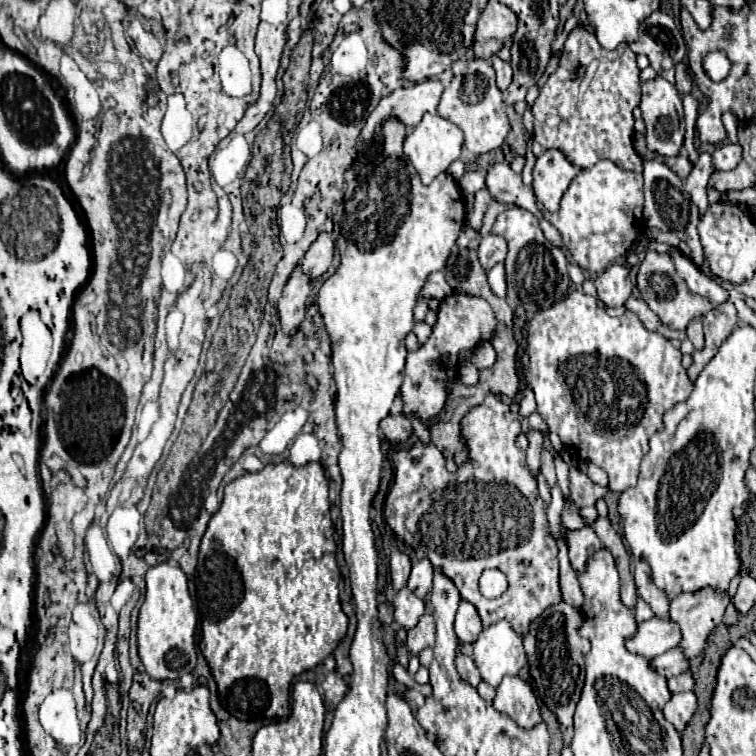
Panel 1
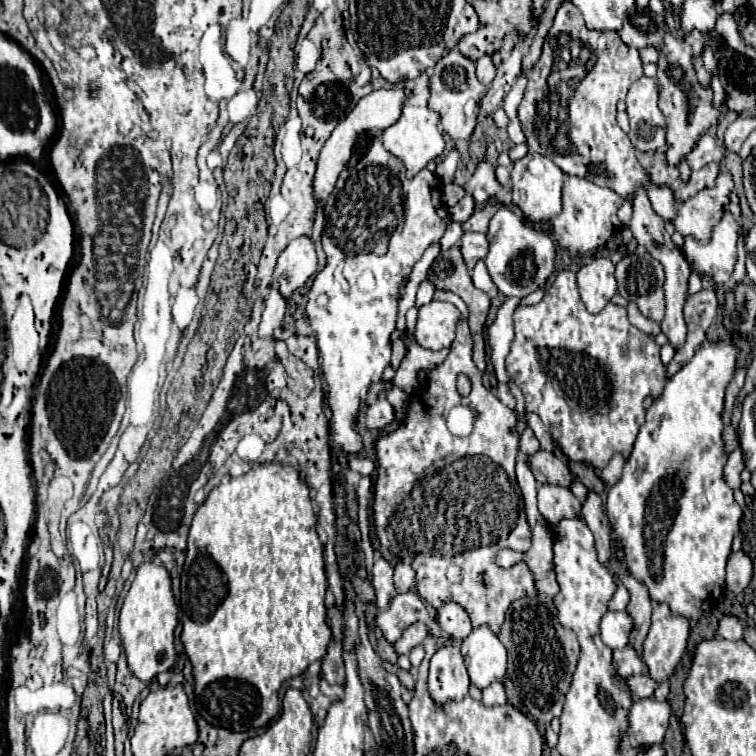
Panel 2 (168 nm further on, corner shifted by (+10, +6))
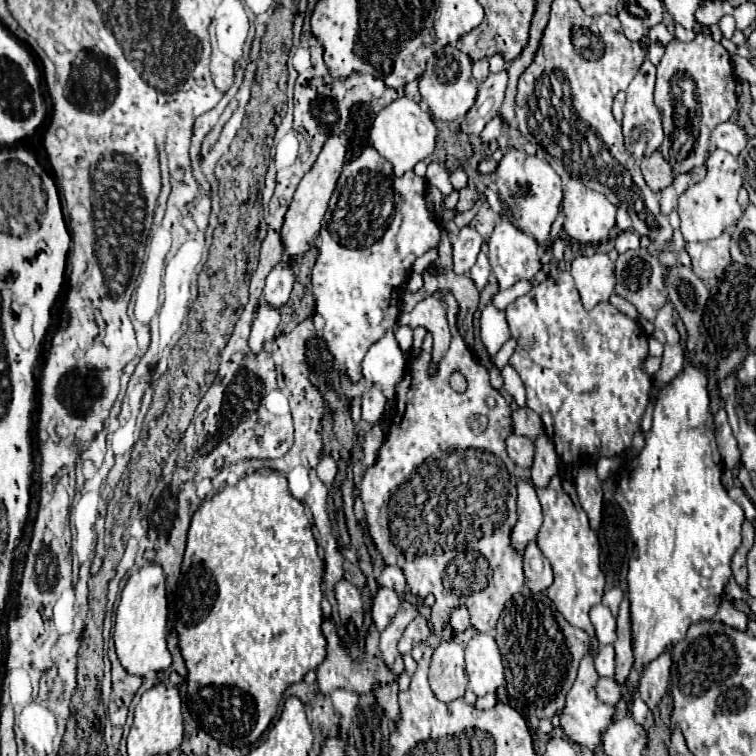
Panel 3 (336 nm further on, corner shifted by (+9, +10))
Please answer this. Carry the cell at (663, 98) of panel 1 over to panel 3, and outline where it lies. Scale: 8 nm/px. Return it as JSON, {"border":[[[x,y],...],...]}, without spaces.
{"border":[[[649,58],[643,62],[641,70],[633,78],[633,82],[627,88],[627,100],[623,108],[623,138],[627,150],[633,154],[633,158],[641,160],[649,154],[653,154],[661,142],[663,142],[663,126],[661,126],[661,114],[653,104],[653,86],[655,86],[655,66],[649,62]]]}

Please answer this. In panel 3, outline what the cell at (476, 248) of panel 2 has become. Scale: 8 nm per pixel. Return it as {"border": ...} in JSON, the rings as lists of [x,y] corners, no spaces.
{"border":[[[465,226],[459,230],[457,236],[453,236],[451,242],[453,242],[453,270],[457,274],[467,274],[477,260],[483,238],[477,234],[477,230]]]}

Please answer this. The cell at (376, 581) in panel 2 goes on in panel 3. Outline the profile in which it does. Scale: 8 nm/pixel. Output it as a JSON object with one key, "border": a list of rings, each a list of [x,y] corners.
{"border":[[[379,588],[377,596],[375,596],[375,602],[373,602],[373,622],[375,622],[379,632],[383,632],[385,626],[393,620],[393,614],[397,612],[399,602],[401,600],[393,590]]]}

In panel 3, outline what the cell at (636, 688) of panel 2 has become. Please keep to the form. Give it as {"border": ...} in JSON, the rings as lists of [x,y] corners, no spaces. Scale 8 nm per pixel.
{"border":[[[599,678],[595,690],[597,690],[597,698],[601,698],[601,702],[605,704],[617,704],[619,700],[629,700],[627,686],[617,684],[611,678]]]}

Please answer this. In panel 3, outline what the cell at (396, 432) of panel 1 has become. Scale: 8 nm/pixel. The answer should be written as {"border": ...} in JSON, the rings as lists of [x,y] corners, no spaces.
{"border":[[[373,384],[363,396],[361,396],[361,418],[369,424],[375,424],[385,412],[385,396],[381,392],[379,384]]]}

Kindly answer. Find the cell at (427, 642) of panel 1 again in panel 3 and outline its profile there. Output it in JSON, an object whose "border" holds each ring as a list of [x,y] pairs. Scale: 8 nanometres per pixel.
{"border":[[[423,616],[413,618],[413,620],[409,622],[409,626],[405,628],[403,636],[401,636],[401,642],[399,642],[399,652],[401,652],[401,654],[411,652],[411,648],[413,648],[415,644],[425,642],[425,640],[429,638],[429,634],[431,634],[431,630],[429,630],[427,620],[425,620]]]}

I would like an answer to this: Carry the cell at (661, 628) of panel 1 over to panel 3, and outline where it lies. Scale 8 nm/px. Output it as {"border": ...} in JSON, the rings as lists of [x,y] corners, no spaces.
{"border":[[[597,604],[589,612],[589,618],[595,626],[595,636],[597,636],[599,644],[613,644],[617,634],[615,634],[615,618],[613,618],[611,610],[603,604]]]}

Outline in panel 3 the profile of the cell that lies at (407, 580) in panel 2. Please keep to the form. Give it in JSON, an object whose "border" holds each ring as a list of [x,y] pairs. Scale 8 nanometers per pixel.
{"border":[[[385,566],[383,572],[377,576],[377,586],[385,586],[385,588],[391,588],[395,590],[397,594],[403,594],[405,592],[405,576],[403,576],[403,570],[397,568],[397,566]]]}

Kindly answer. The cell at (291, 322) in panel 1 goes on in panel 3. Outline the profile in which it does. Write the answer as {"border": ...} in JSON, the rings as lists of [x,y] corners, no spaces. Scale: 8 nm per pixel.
{"border":[[[259,306],[253,326],[251,326],[251,334],[249,334],[251,352],[259,354],[263,344],[277,336],[277,324],[279,324],[279,310],[269,308],[269,306]]]}

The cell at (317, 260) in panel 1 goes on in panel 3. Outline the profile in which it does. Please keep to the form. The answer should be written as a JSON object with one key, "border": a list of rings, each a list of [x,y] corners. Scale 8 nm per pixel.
{"border":[[[281,260],[267,276],[267,284],[263,288],[261,302],[265,306],[281,308],[289,300],[293,284],[295,284],[295,266],[289,266]]]}

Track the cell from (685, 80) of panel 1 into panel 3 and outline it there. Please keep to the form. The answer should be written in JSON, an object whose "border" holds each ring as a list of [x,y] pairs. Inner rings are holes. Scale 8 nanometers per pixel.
{"border":[[[697,34],[693,42],[675,40],[673,44],[667,44],[665,56],[657,64],[655,106],[661,112],[665,130],[665,140],[659,146],[659,152],[673,166],[673,174],[687,174],[705,164],[711,130],[737,112],[735,86],[737,78],[731,68],[731,56],[711,36]],[[683,96],[695,96],[695,100],[683,100]],[[679,134],[683,136],[683,150],[671,150]]]}

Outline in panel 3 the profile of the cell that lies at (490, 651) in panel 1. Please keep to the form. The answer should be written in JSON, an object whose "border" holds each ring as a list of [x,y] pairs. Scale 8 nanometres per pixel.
{"border":[[[477,634],[465,644],[469,690],[475,696],[495,692],[503,682],[501,652],[491,634]]]}

